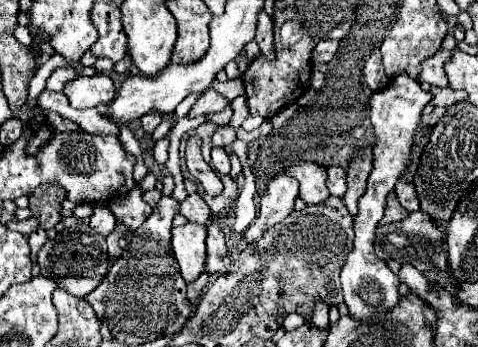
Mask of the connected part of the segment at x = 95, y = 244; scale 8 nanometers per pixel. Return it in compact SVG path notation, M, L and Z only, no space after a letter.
M88 224L66 228L54 240L46 240L42 250L38 252L38 264L40 264L40 272L46 278L54 278L58 288L78 298L84 298L102 282L104 274L108 272L106 238L102 234L96 234Z

